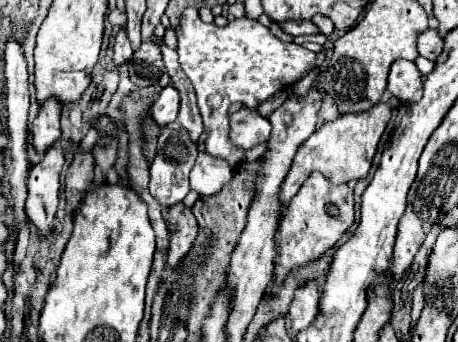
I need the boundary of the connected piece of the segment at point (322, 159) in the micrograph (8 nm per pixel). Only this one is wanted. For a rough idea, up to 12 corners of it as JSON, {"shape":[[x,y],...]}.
{"shape":[[392,110],[342,114],[298,148],[282,182],[286,210],[312,170],[366,178]]}

